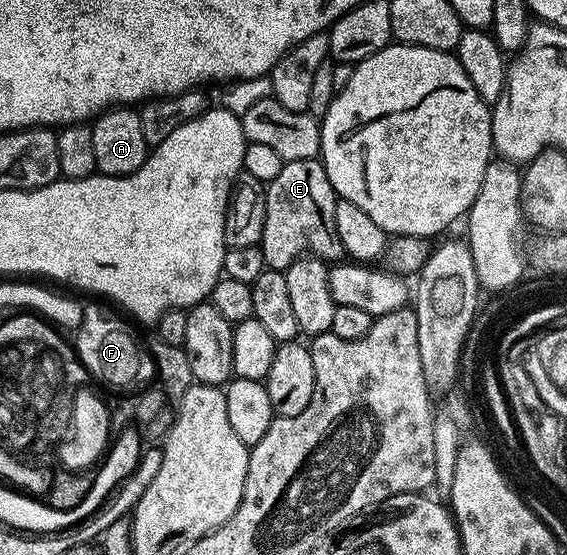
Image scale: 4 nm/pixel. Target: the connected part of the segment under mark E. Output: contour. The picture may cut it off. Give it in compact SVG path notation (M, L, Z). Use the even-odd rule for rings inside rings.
M318 158L284 162L281 173L267 184L267 217L261 244L266 266L286 272L304 254L303 243L314 258L342 260L345 252L335 224L336 202L335 190Z

